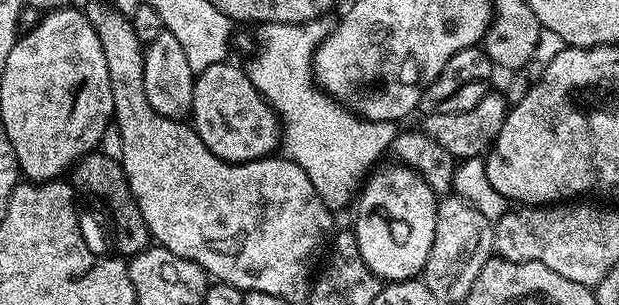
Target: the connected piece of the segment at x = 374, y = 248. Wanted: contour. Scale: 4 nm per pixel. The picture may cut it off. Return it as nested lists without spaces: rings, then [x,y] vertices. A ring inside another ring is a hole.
[[[404,163],[394,164],[368,174],[356,202],[355,226],[357,246],[369,269],[390,282],[408,281],[424,270],[431,243],[435,239],[439,200],[438,194],[427,187],[416,170]]]

